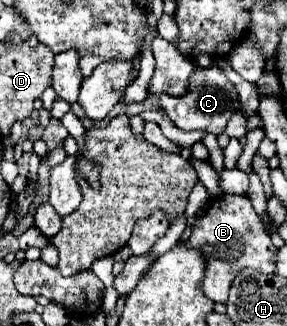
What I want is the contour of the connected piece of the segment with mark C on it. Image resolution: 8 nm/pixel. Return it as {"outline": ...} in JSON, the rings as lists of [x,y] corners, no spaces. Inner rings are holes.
{"outline":[[[213,64],[211,68],[195,66],[195,74],[191,78],[187,94],[181,98],[161,94],[159,106],[167,112],[167,116],[171,118],[171,122],[177,128],[181,128],[181,130],[205,130],[205,132],[211,132],[215,136],[225,132],[225,124],[235,110],[241,112],[237,92],[231,86],[231,82],[227,80],[227,76],[217,68],[217,64]]]}

